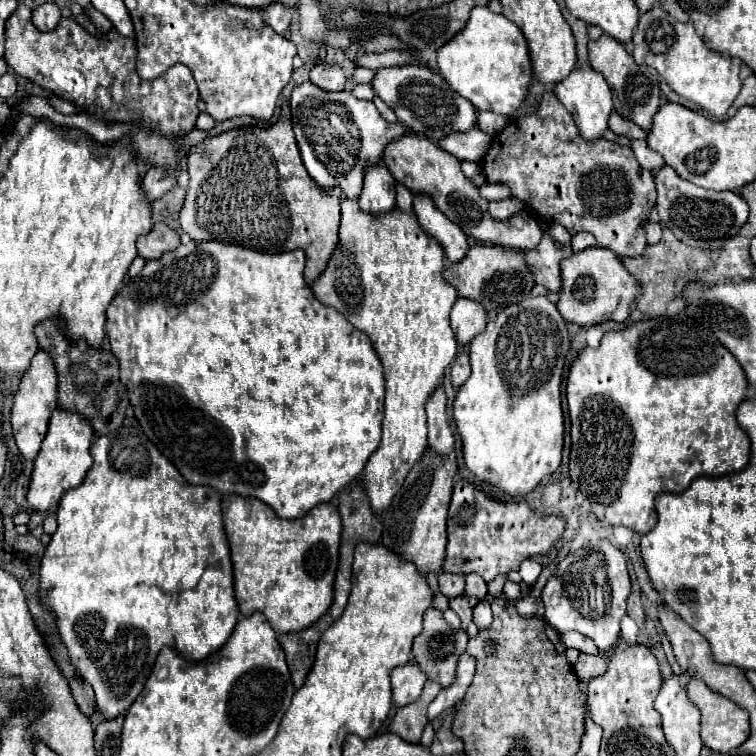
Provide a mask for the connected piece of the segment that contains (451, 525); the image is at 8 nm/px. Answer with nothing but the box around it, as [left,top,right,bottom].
[445,480,565,582]

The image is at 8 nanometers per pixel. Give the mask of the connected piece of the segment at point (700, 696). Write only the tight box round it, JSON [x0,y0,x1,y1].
[687,678,749,752]

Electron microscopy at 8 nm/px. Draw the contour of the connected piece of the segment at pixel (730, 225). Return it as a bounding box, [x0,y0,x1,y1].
[655,166,749,250]

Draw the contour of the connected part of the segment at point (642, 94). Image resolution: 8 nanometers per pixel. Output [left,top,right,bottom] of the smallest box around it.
[589,34,661,132]

